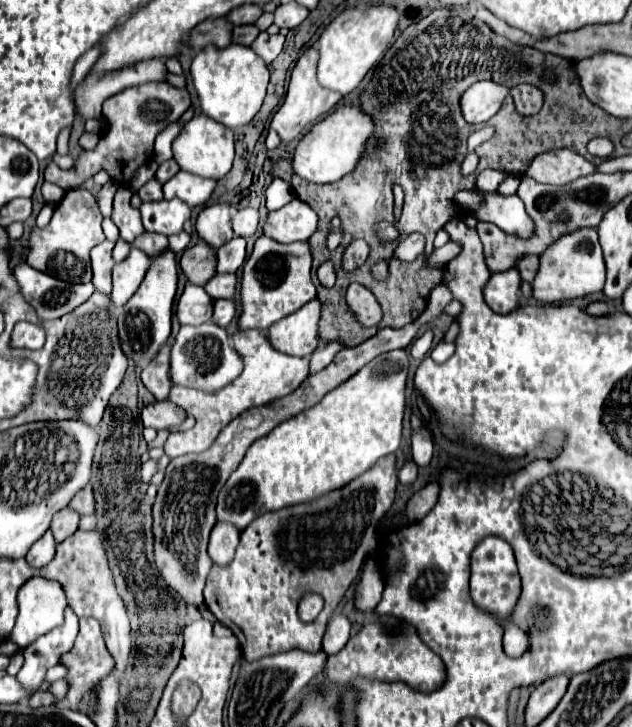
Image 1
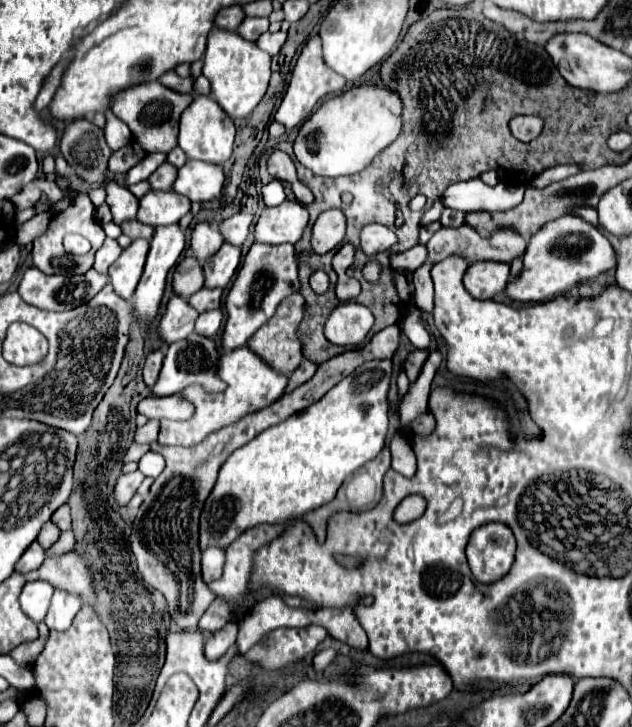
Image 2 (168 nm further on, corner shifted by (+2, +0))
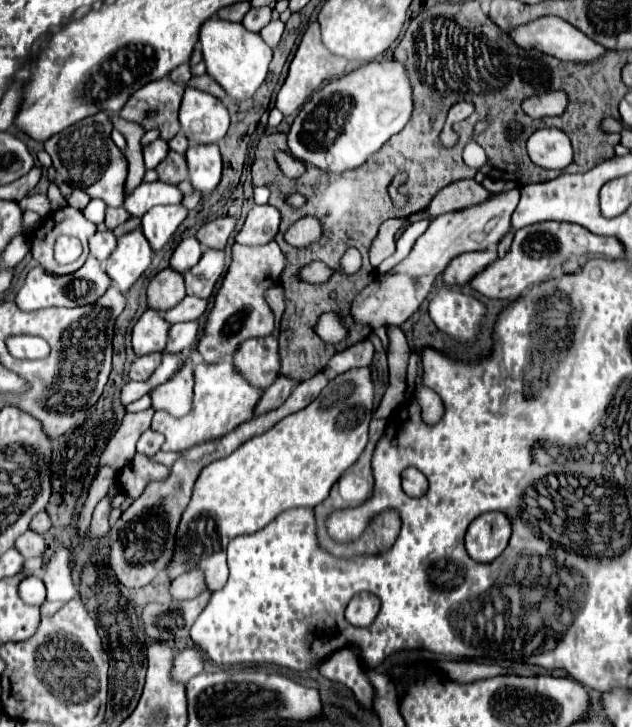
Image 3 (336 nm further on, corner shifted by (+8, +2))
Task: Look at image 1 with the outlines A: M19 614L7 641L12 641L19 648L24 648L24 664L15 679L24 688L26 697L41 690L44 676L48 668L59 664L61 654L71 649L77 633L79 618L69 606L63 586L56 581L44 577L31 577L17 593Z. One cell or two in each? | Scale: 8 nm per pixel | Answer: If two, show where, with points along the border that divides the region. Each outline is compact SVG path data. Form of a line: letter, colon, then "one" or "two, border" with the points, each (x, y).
A: two, border (68, 606), (63, 610), (63, 620), (60, 624), (51, 628), (24, 648)

